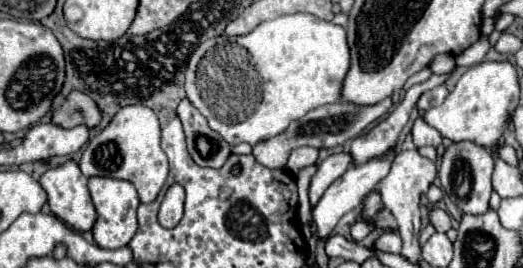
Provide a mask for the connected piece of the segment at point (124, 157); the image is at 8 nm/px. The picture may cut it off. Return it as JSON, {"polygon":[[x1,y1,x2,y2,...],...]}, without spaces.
{"polygon":[[125,106,113,116,107,128,103,128,87,144,79,160,79,168,87,178,109,176,109,178,121,178,133,182,141,202,147,204,157,198,169,174,167,156,161,150,159,142,161,142,161,126,157,114,147,106]]}

